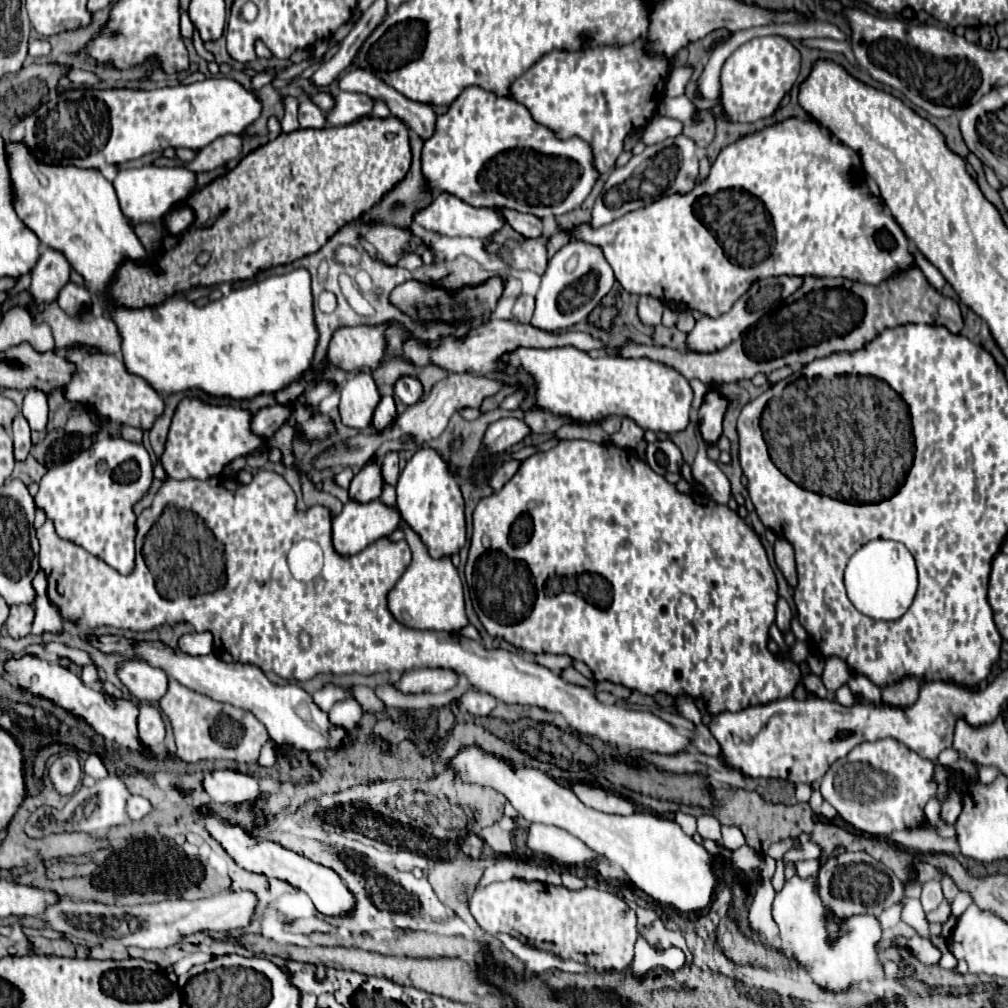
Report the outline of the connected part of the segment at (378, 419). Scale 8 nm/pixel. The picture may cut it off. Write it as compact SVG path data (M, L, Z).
M382 396L376 412L374 412L374 418L372 418L372 426L374 430L380 434L386 426L394 424L398 412L396 412L396 404L394 404L394 398L392 396Z

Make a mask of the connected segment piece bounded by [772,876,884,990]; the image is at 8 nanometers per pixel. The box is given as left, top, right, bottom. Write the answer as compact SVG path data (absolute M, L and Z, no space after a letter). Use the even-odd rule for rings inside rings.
M794 876L786 880L782 892L776 894L772 904L772 916L780 926L780 951L792 955L800 966L816 980L826 982L830 990L844 990L852 980L876 980L882 978L882 968L878 964L878 956L874 944L880 940L880 924L874 916L852 916L844 920L846 936L840 940L830 941L825 925L827 909L818 900L818 892L814 892L814 878L800 880ZM854 936L854 950L848 950L848 942Z

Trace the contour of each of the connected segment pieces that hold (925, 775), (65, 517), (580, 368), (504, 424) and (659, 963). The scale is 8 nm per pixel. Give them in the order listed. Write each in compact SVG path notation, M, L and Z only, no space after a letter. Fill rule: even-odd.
M894 738L862 742L842 760L836 760L824 774L820 792L838 814L854 828L888 836L892 830L918 828L926 822L924 804L934 798L934 762L920 758L914 750Z
M102 434L76 458L50 468L40 480L36 506L54 522L60 538L70 540L122 574L134 566L132 506L146 494L152 482L152 462L142 444L120 436Z
M518 348L506 354L504 360L530 372L536 382L536 404L554 414L568 414L574 420L588 424L608 414L628 416L640 428L654 432L678 432L688 424L688 412L692 404L692 388L688 380L648 358L620 358L620 356L600 356L592 358L588 352L576 348Z
M500 418L486 430L484 448L490 454L504 452L514 444L522 442L530 432L532 432L530 426L522 418Z
M638 937L635 943L635 956L631 966L632 974L636 978L642 978L646 976L650 968L662 967L666 964L666 954L664 951L656 953L653 949L649 948L649 945L642 937Z

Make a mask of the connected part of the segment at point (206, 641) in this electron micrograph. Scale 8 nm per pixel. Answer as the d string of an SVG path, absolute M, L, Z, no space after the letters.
M200 632L200 634L184 634L180 638L180 650L190 656L202 656L210 654L214 650L212 644L212 634L210 632Z

